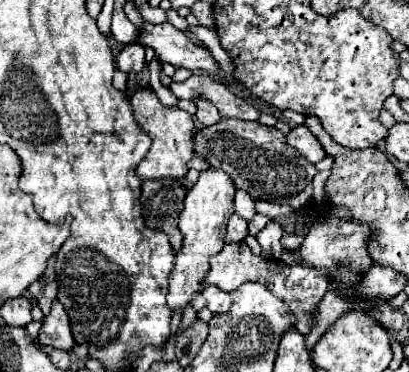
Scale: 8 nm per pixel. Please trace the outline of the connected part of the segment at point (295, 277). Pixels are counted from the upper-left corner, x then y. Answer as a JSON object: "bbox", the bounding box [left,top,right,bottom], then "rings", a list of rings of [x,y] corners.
{"bbox":[203,242,329,334],"rings":[[[243,242],[225,244],[225,248],[219,254],[211,256],[211,268],[203,276],[203,286],[215,284],[225,292],[233,292],[243,282],[261,282],[277,298],[281,298],[291,308],[291,312],[297,316],[295,326],[301,334],[307,332],[307,312],[311,312],[311,308],[315,306],[315,300],[319,300],[319,296],[323,296],[323,292],[327,292],[329,288],[329,282],[323,276],[319,276],[315,268],[299,268],[297,264],[279,264],[279,260],[273,260],[273,258],[265,260],[261,256],[253,256],[247,244]]]}

